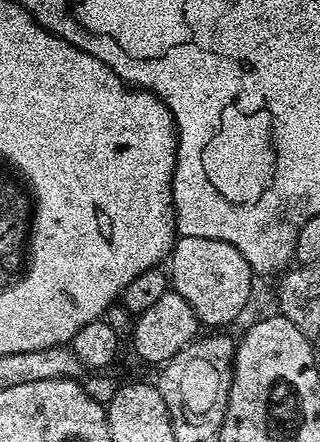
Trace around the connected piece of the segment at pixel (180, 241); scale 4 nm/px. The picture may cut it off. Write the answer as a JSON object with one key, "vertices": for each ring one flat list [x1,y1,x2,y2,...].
{"vertices":[[178,237,168,256,169,286,196,313,199,324,206,329,226,329,242,315,250,303,250,290,256,276,248,261,240,257,240,249,228,245,228,241,212,241,208,237]]}

